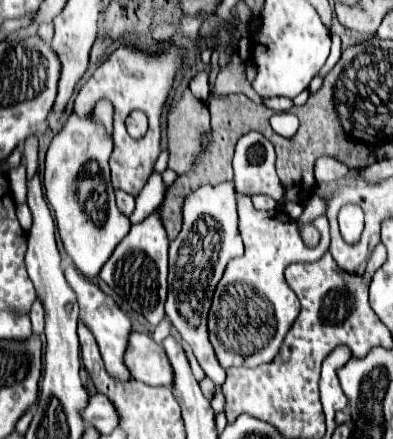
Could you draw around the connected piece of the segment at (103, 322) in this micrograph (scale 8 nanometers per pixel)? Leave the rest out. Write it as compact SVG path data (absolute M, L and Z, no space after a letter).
M68 265L64 269L64 277L70 285L70 289L76 293L76 299L78 299L78 305L80 305L80 323L84 323L98 347L100 347L100 353L102 353L102 359L104 359L104 365L106 369L116 375L116 379L130 379L130 373L126 373L126 365L122 363L122 355L126 351L126 339L130 335L130 319L126 317L126 313L114 303L114 299L110 295L106 295L98 285L94 285L92 281L88 281L86 277L80 275L80 271L74 267L74 265Z

